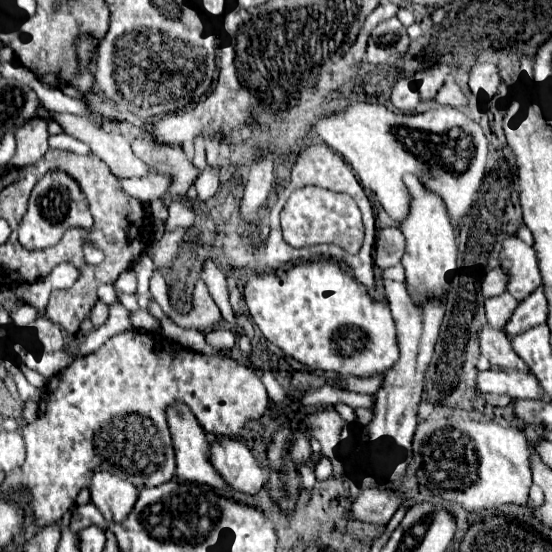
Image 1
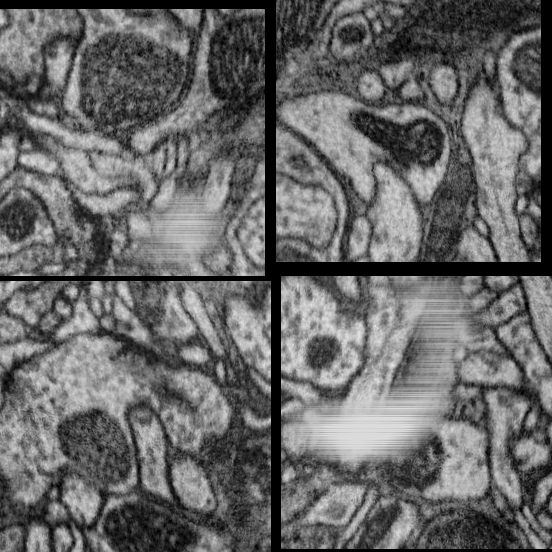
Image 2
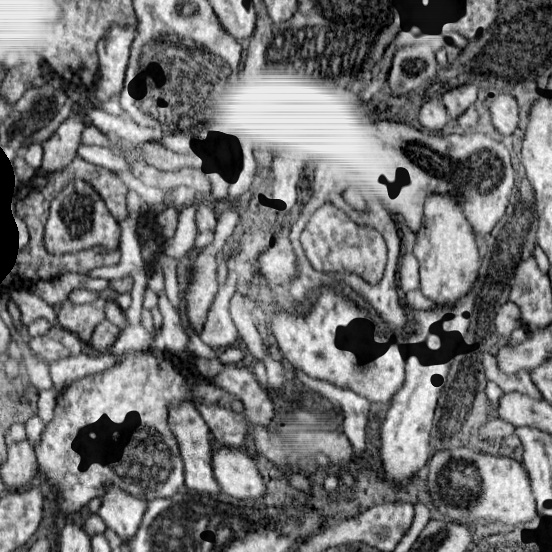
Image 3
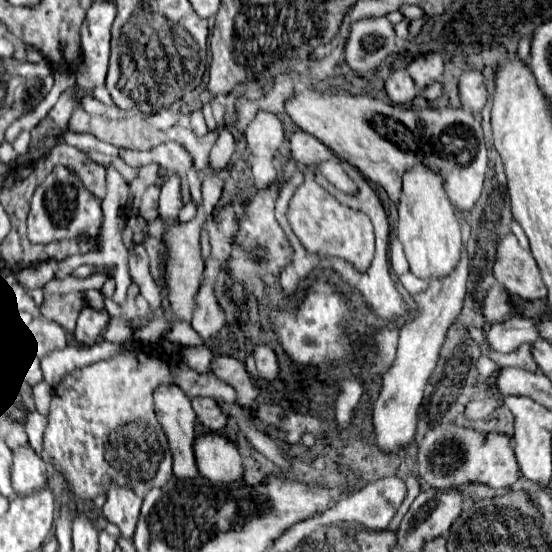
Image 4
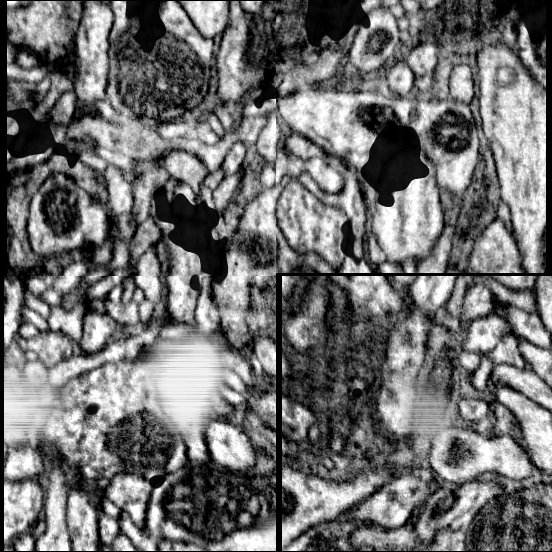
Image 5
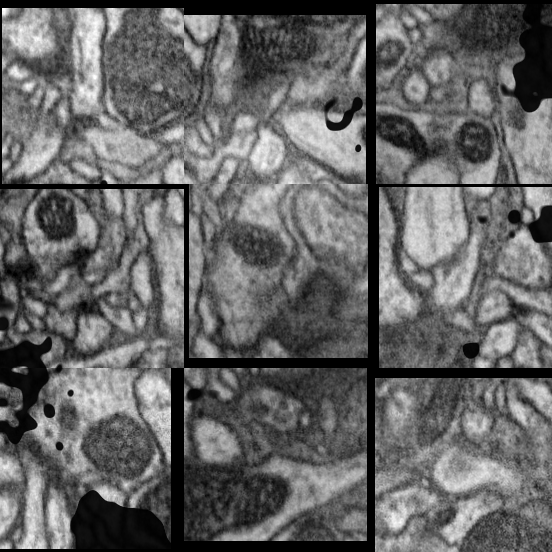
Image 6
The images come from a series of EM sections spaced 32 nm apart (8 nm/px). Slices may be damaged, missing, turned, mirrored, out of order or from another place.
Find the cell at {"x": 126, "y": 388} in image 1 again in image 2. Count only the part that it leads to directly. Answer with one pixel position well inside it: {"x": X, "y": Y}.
{"x": 69, "y": 410}

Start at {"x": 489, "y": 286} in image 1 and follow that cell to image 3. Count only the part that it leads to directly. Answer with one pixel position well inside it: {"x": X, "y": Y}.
{"x": 508, "y": 320}

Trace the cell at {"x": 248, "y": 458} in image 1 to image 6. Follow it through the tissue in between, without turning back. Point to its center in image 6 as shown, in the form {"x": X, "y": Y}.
{"x": 217, "y": 446}

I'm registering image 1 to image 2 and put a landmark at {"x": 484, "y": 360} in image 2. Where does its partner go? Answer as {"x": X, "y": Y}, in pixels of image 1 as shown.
{"x": 505, "y": 373}

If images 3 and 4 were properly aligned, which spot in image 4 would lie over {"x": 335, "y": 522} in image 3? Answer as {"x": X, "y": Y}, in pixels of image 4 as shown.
{"x": 324, "y": 505}

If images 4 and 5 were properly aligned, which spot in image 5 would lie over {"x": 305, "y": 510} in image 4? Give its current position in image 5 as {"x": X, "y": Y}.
{"x": 318, "y": 511}

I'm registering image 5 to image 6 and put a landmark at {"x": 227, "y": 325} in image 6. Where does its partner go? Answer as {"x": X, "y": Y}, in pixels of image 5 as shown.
{"x": 225, "y": 329}

